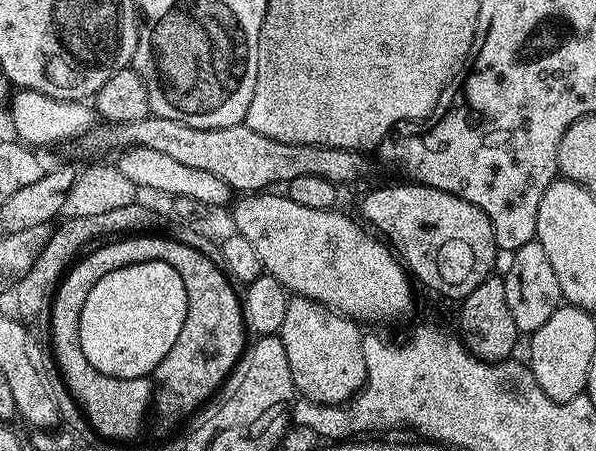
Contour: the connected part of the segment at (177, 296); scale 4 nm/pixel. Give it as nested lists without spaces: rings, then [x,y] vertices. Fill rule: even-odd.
[[[142,261],[126,265],[117,271],[109,271],[105,279],[97,279],[97,283],[93,283],[93,291],[85,295],[85,307],[81,307],[79,316],[81,351],[85,359],[89,359],[89,363],[106,377],[138,381],[154,374],[161,359],[169,355],[169,347],[177,343],[177,335],[181,335],[181,327],[185,327],[186,314],[185,283],[181,283],[181,275],[177,275],[169,263]]]

